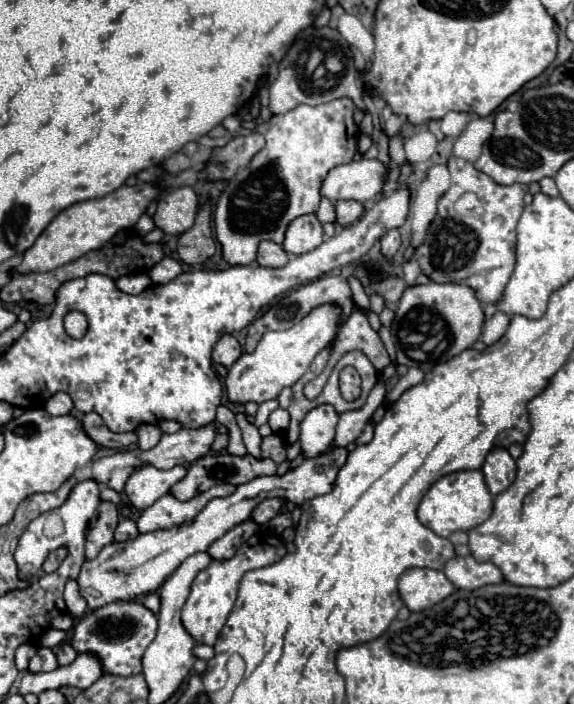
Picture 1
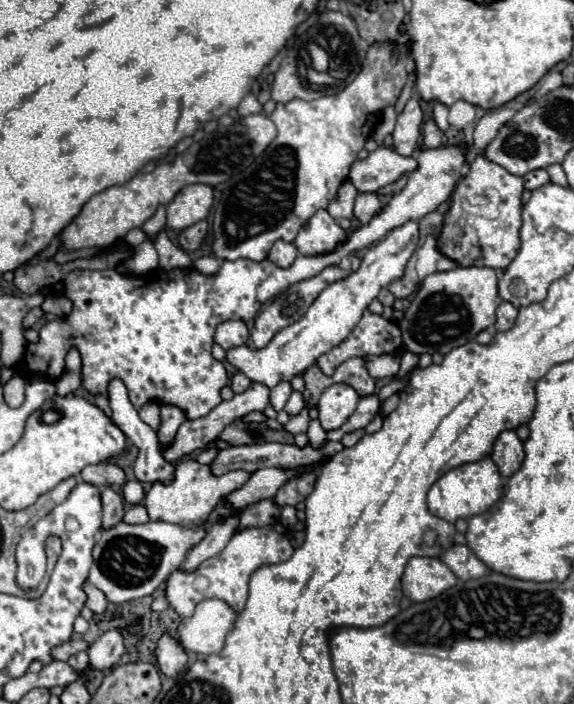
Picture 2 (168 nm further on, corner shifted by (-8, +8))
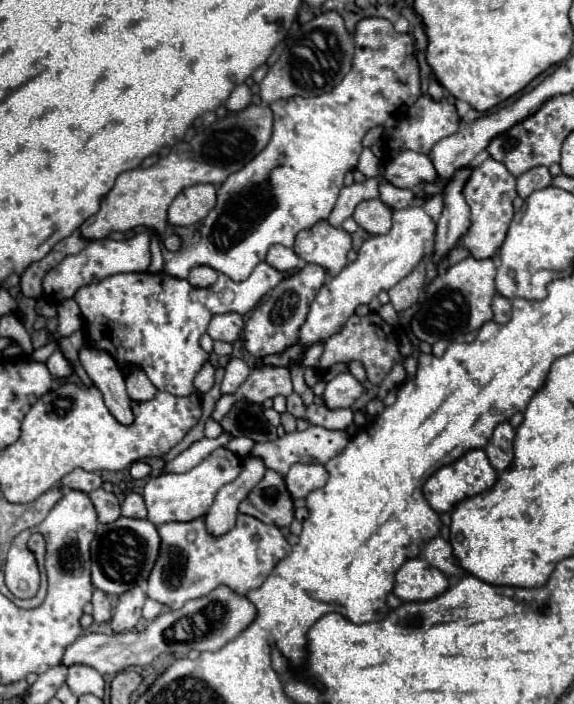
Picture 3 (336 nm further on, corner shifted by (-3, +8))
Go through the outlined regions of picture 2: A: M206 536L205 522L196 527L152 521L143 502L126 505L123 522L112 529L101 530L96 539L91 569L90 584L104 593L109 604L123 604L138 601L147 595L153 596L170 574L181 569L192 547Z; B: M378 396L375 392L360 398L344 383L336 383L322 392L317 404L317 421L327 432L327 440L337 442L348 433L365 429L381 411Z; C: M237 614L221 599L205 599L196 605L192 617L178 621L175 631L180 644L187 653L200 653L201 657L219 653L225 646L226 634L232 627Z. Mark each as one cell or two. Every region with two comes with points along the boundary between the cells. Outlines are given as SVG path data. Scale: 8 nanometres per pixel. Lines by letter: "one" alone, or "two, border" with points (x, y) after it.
A: two, border (150, 520), (140, 524), (123, 522)
B: two, border (360, 398), (354, 410), (347, 418), (337, 428), (327, 432)
C: one

